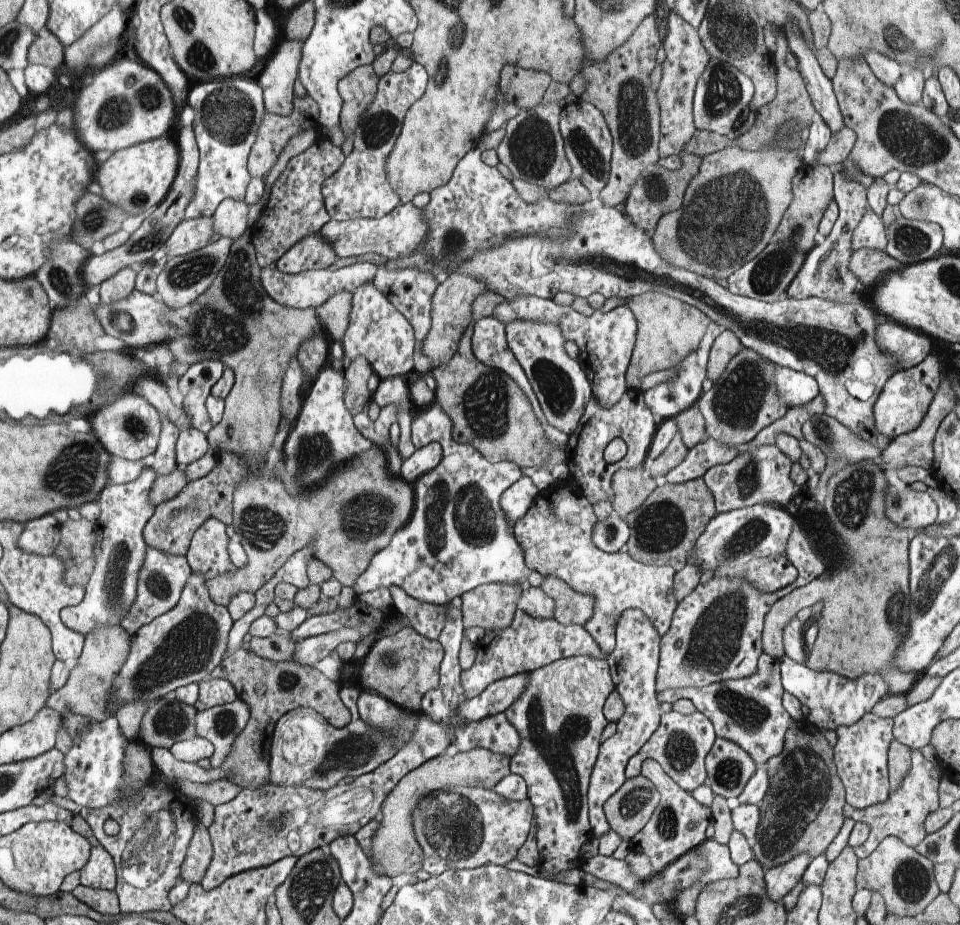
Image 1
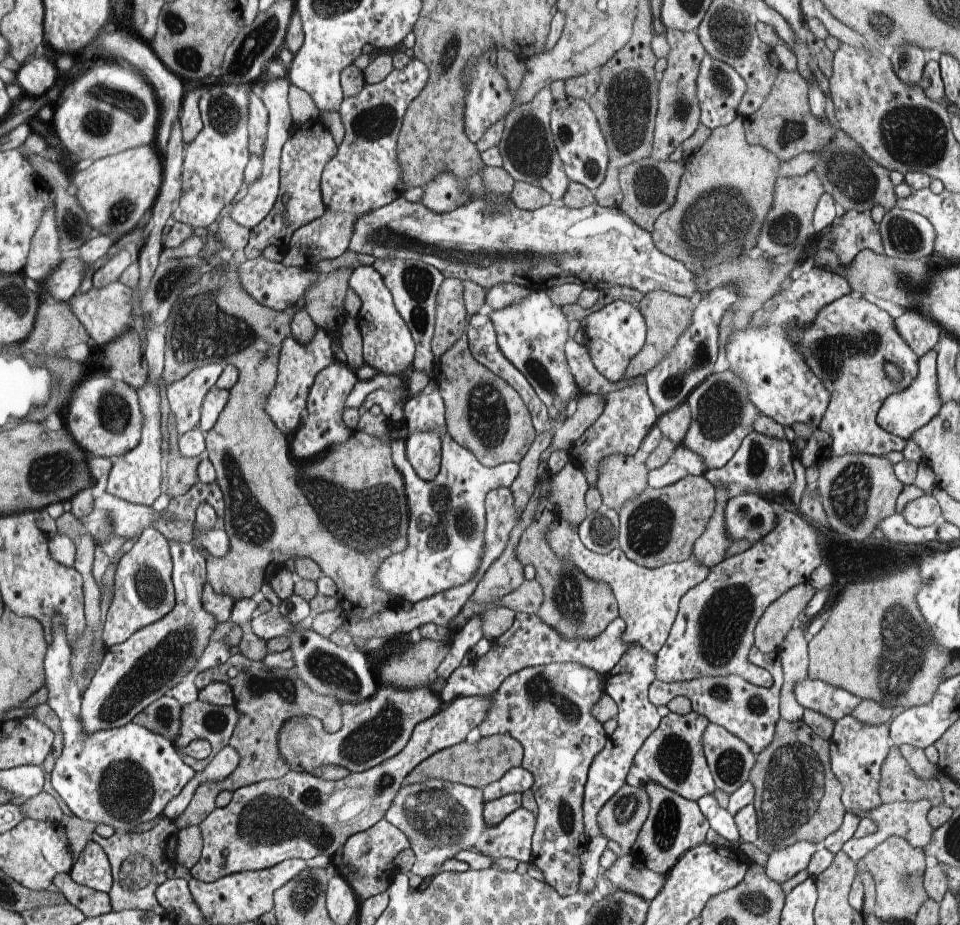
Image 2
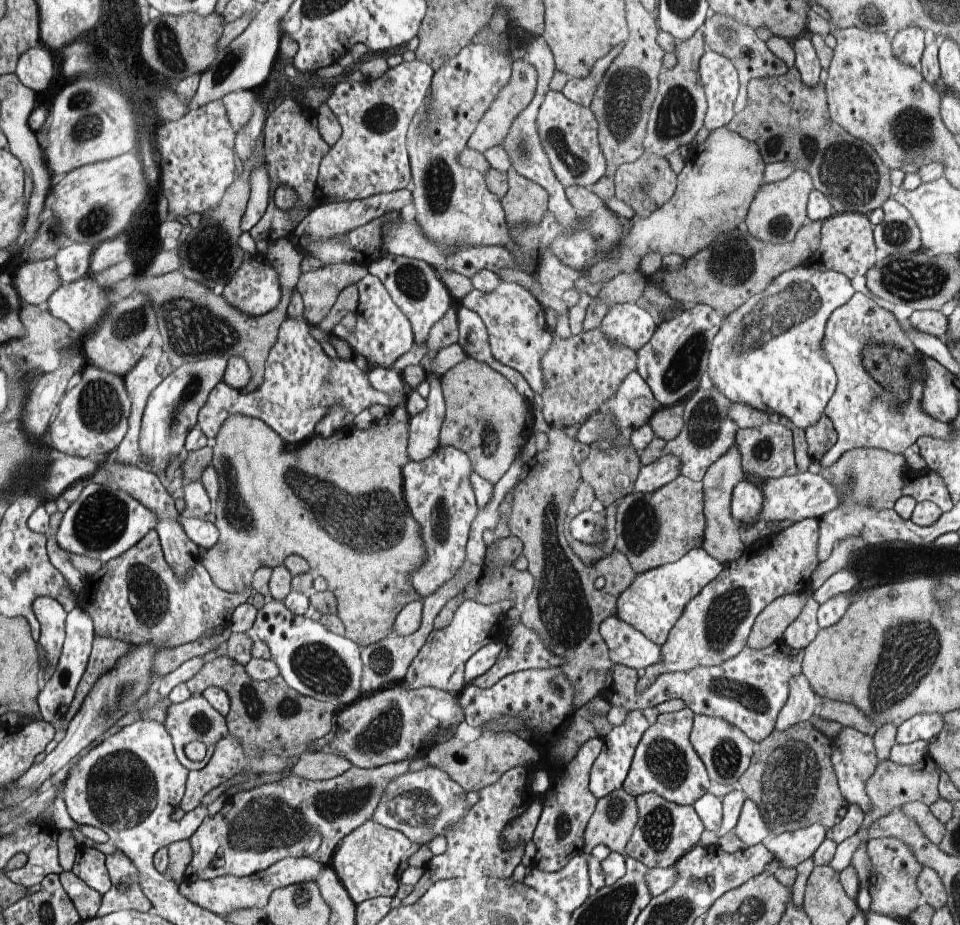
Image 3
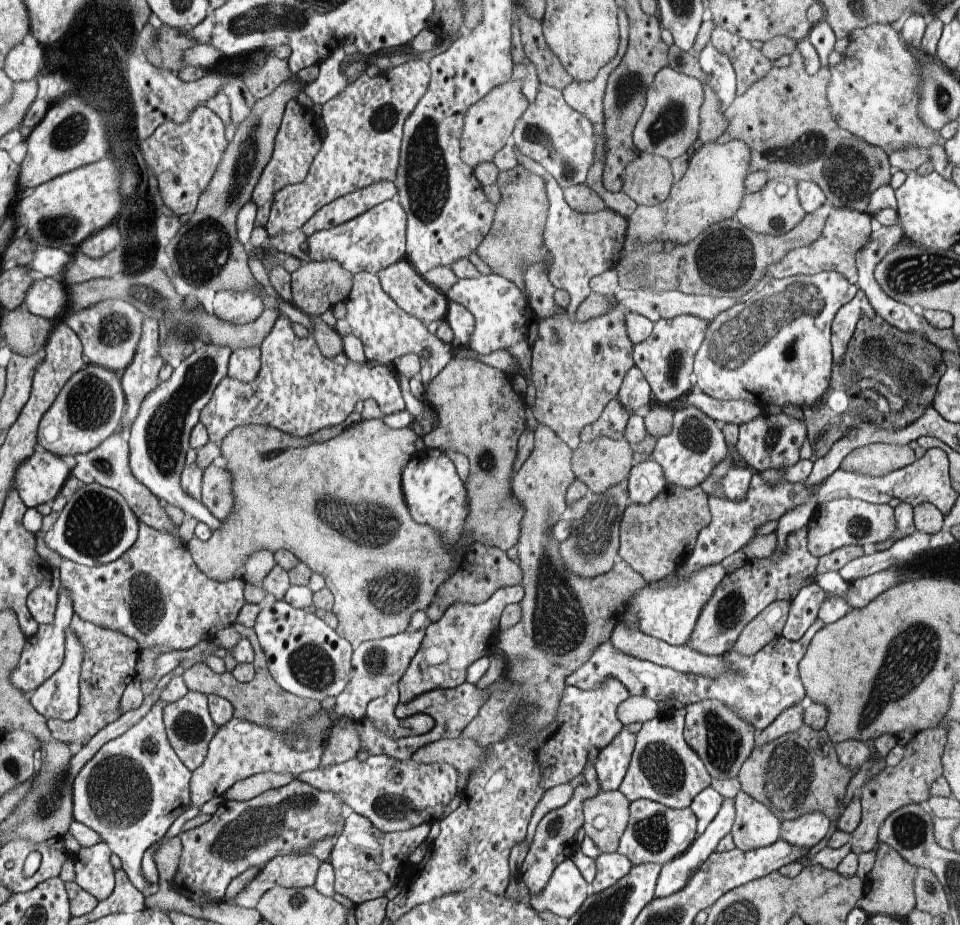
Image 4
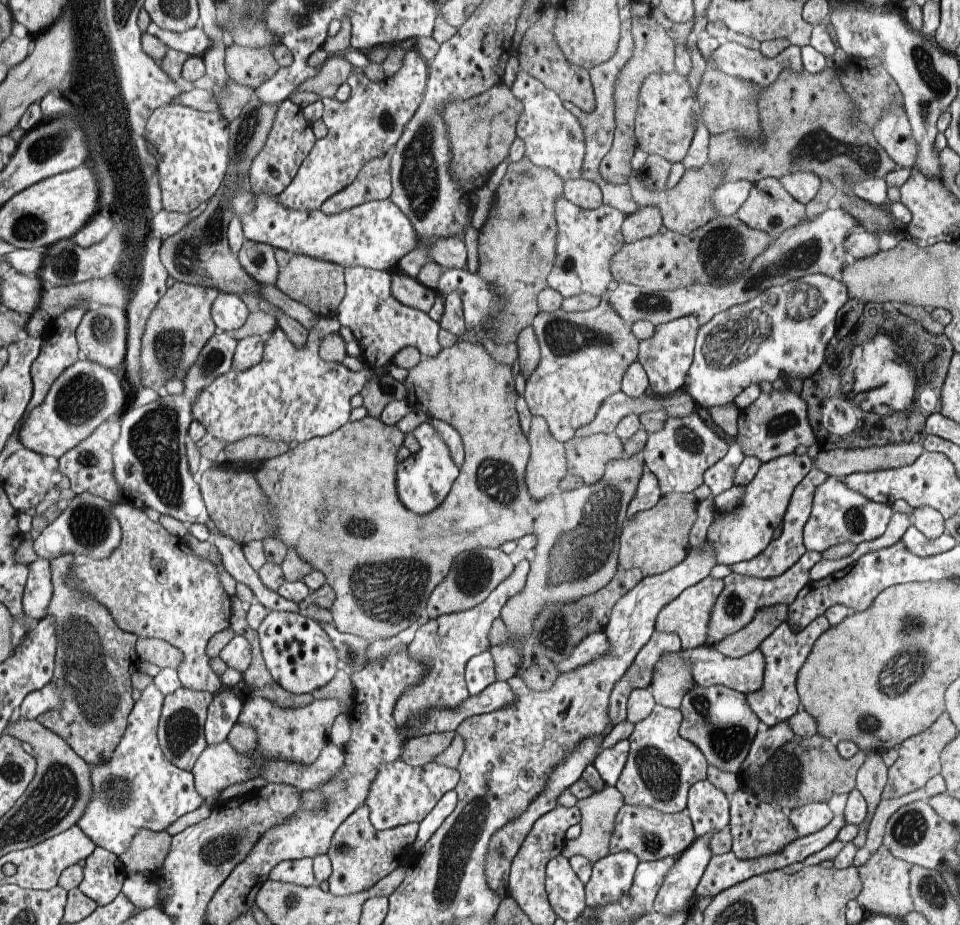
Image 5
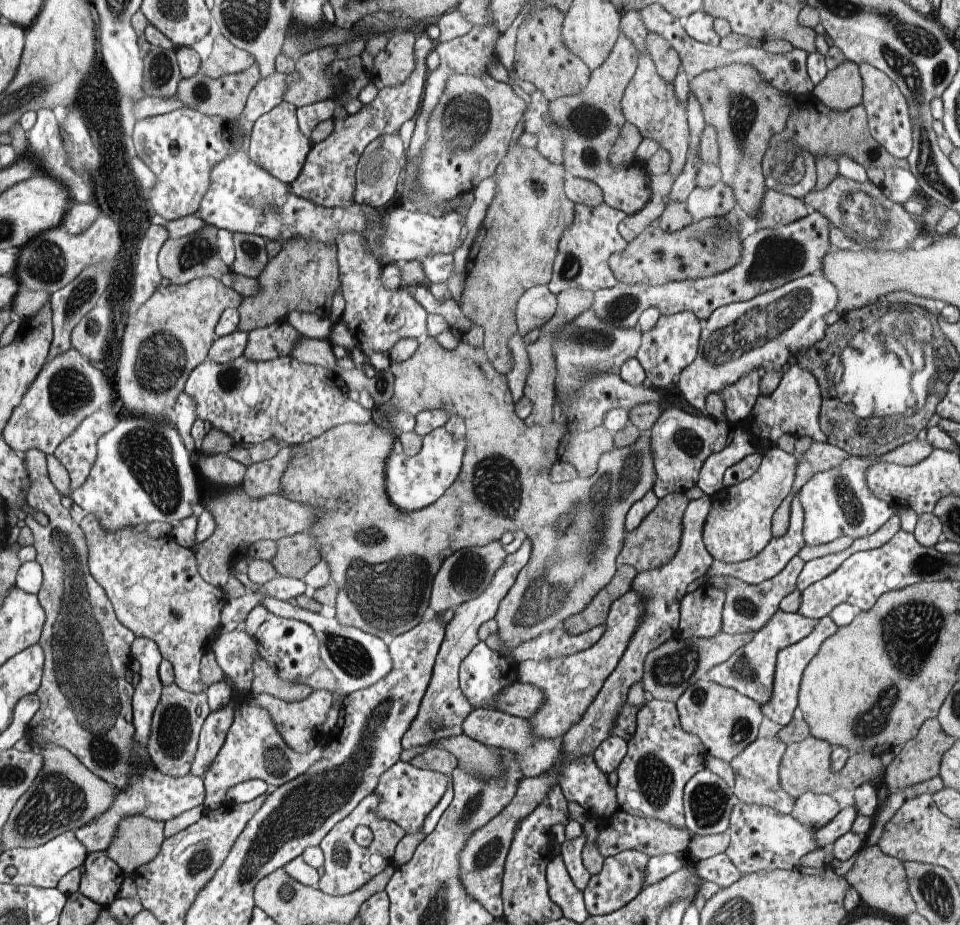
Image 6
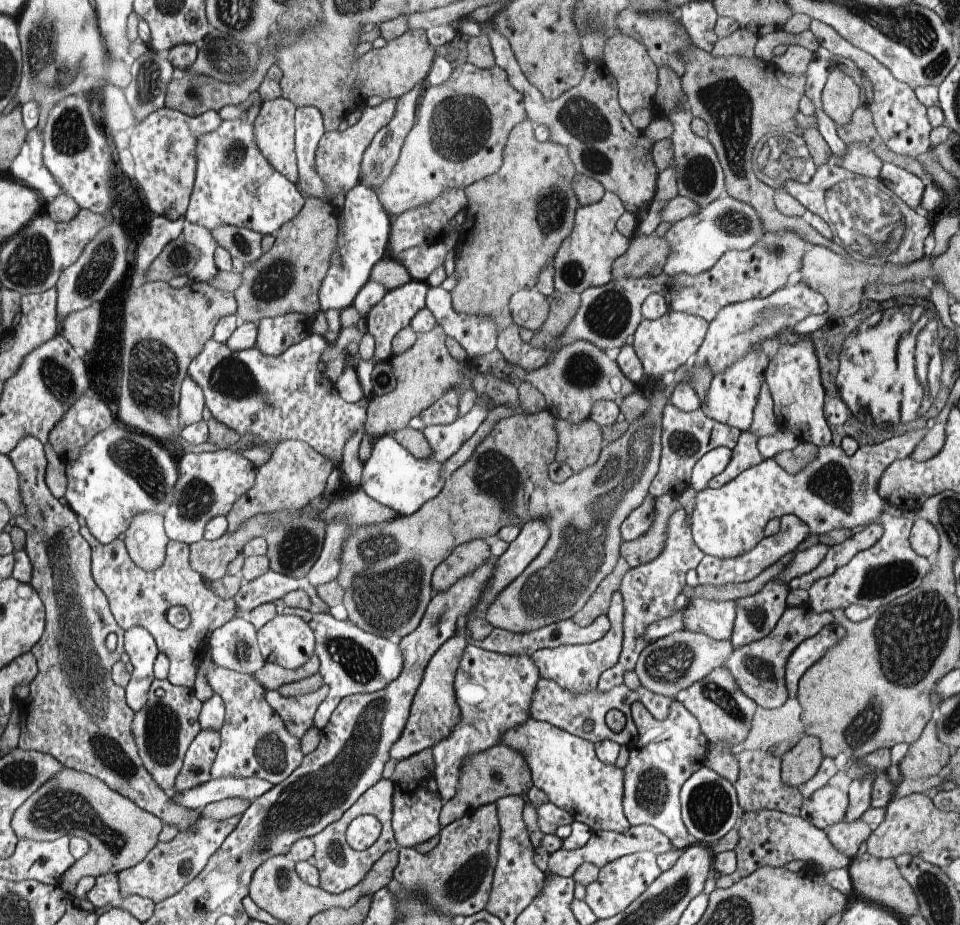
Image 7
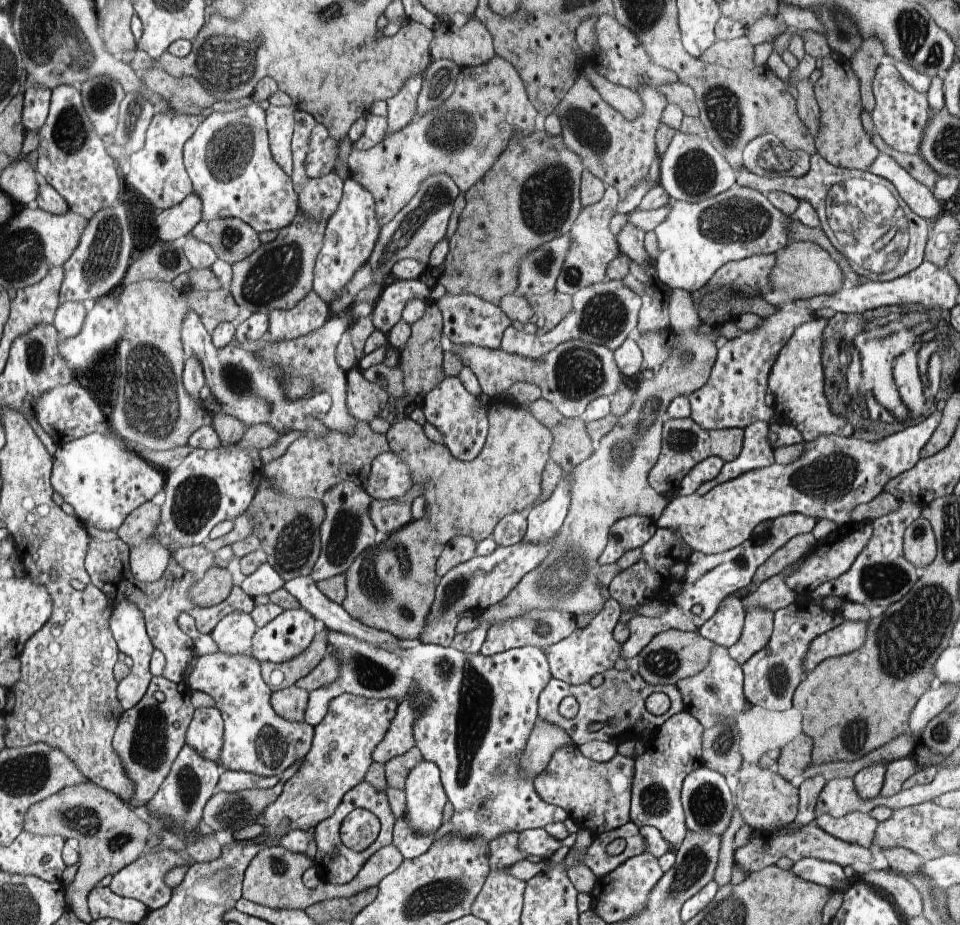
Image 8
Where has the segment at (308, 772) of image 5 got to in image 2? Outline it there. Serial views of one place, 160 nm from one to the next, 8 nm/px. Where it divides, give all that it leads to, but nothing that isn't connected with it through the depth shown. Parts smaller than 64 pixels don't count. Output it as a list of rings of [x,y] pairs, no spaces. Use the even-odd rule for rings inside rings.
[[[428,779],[421,783],[401,787],[394,796],[390,808],[384,814],[384,818],[400,830],[405,831],[411,842],[410,848],[414,851],[417,860],[410,870],[410,874],[416,874],[423,879],[435,877],[441,872],[442,865],[446,860],[454,859],[454,856],[462,850],[480,852],[480,854],[490,856],[492,859],[508,857],[518,862],[531,862],[533,856],[530,856],[530,854],[533,854],[533,852],[530,852],[530,838],[533,838],[534,826],[537,826],[536,818],[532,820],[532,812],[528,812],[528,809],[522,806],[510,813],[504,821],[500,821],[497,825],[491,825],[483,817],[486,804],[488,804],[488,801],[483,797],[482,789],[460,783]]]

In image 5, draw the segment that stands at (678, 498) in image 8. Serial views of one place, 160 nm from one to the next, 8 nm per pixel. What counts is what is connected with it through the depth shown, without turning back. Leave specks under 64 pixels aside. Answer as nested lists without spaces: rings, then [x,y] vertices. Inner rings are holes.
[[[784,455],[763,463],[757,476],[747,484],[741,505],[709,526],[708,538],[717,551],[717,564],[733,564],[757,557],[773,540],[772,534],[784,520],[785,510],[798,483],[812,470],[813,460],[808,455]],[[828,477],[817,489],[813,498],[810,518],[803,530],[803,543],[807,551],[819,553],[842,542],[865,543],[884,534],[893,512],[890,505],[868,500],[850,490],[842,479]]]

